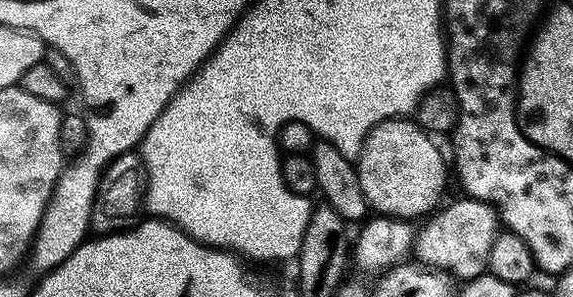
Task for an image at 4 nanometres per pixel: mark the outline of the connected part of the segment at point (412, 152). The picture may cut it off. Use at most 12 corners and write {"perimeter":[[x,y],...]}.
{"perimeter":[[409,117],[384,119],[355,166],[374,212],[442,202],[445,159]]}

